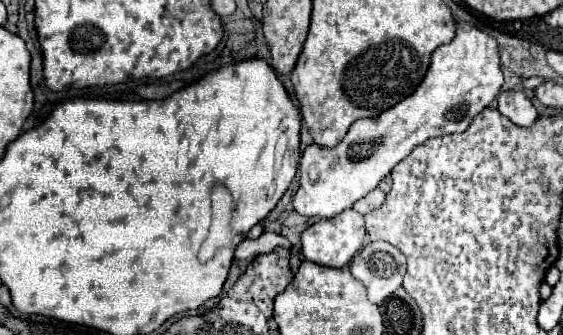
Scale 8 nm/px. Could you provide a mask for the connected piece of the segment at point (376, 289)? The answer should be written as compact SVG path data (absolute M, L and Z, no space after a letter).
M374 241L358 251L350 263L352 275L368 289L368 299L380 305L396 289L402 287L406 273L406 257L386 241Z

